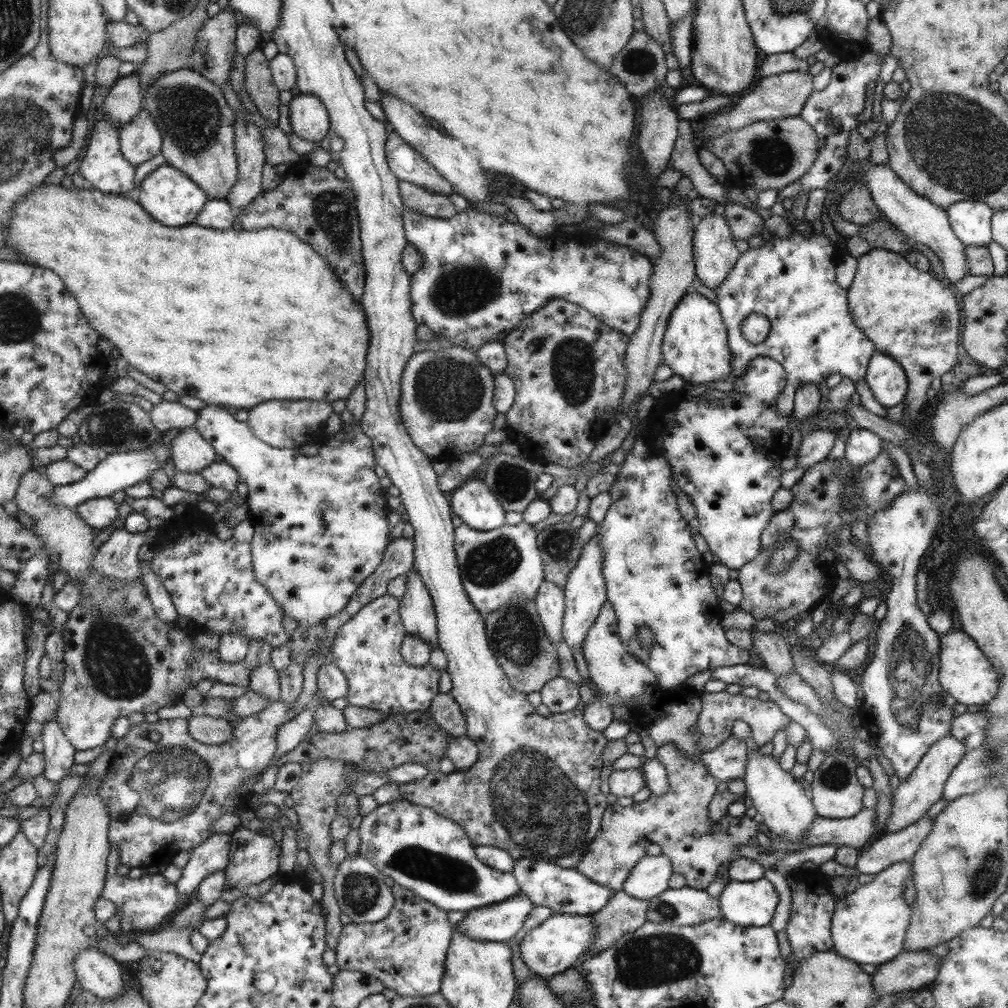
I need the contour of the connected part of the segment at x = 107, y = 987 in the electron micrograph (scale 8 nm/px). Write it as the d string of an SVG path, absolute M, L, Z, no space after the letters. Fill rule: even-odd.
M95 948L83 951L75 960L75 972L82 989L105 1000L125 993L123 971L118 960Z

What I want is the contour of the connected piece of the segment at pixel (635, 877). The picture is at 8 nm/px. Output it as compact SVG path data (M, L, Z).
M644 854L628 872L622 891L633 898L648 901L668 889L667 883L672 872L667 857Z

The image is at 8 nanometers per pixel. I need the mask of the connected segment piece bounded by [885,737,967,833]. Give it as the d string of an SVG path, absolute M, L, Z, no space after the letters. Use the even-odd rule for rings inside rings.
M943 737L922 756L921 762L911 771L905 780L899 781L894 791L893 806L890 816L886 820L886 832L897 832L910 824L918 822L925 816L925 812L942 798L946 780L950 772L957 766L959 760L965 756L966 746L953 737Z

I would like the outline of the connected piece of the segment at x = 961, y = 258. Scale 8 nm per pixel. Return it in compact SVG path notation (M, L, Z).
M871 165L865 171L857 173L862 173L862 179L866 182L872 201L879 212L883 213L885 218L902 232L903 236L927 246L937 256L943 269L943 278L954 284L968 274L964 251L966 246L954 235L943 208L939 208L926 198L917 196L895 176L889 166Z

